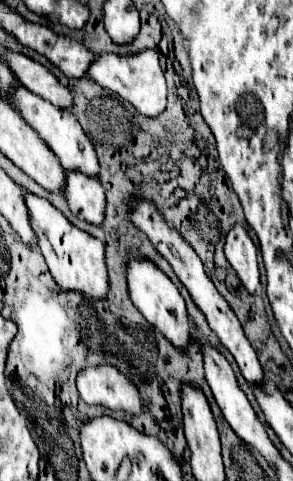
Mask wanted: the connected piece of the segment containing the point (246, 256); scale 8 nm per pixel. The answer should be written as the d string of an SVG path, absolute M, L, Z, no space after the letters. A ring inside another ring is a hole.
M236 223L226 237L226 247L224 247L226 259L238 273L242 285L254 293L258 287L258 261L256 261L256 245L248 231Z

